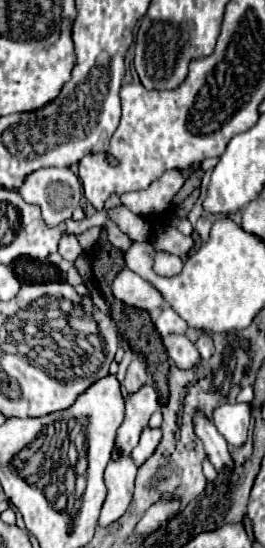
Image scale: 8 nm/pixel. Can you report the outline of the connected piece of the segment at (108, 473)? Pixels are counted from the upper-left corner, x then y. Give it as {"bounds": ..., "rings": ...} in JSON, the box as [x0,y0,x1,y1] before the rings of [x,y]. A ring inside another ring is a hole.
{"bounds":[100,455,136,527],"rings":[[[120,455],[118,459],[110,459],[104,471],[104,481],[108,487],[108,495],[100,513],[100,525],[106,527],[112,521],[120,519],[132,501],[136,479],[136,465],[130,455]]]}

